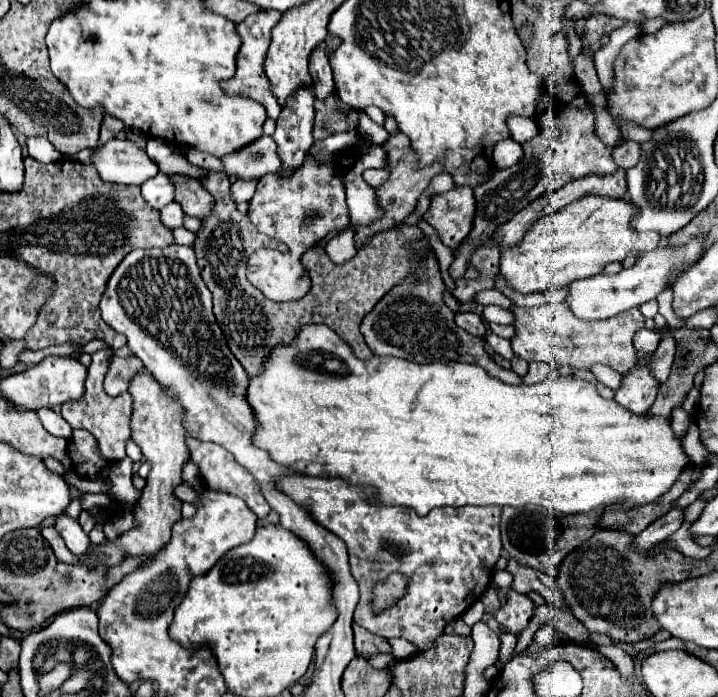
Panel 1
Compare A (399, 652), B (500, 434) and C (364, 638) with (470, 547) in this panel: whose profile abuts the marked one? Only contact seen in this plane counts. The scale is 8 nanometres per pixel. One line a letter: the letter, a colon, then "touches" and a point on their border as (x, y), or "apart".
A: touches (406, 640)
B: touches (393, 504)
C: touches (370, 631)

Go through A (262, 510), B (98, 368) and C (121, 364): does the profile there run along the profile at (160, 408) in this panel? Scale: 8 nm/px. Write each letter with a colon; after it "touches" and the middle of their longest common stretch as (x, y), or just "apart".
A: touches (189, 448)
B: touches (131, 414)
C: touches (132, 377)

